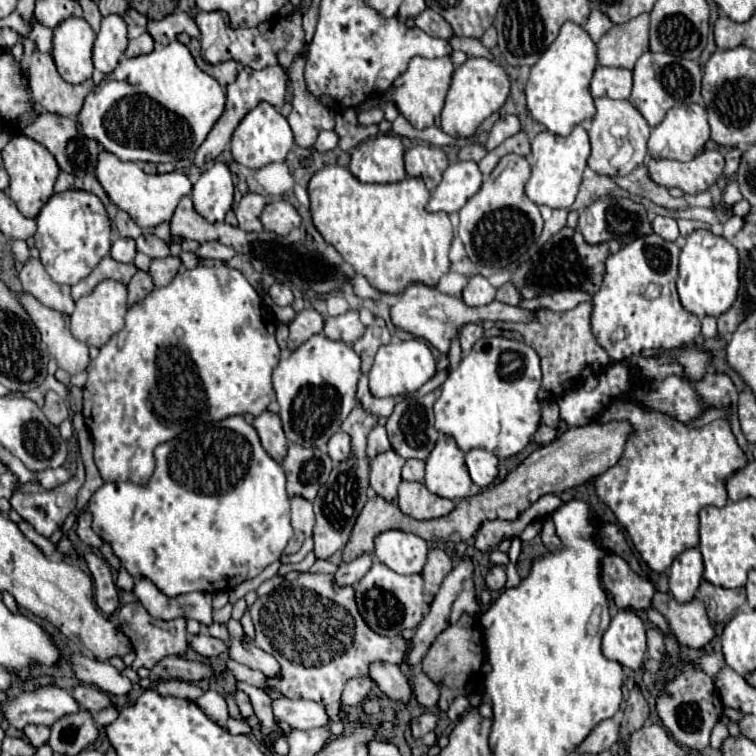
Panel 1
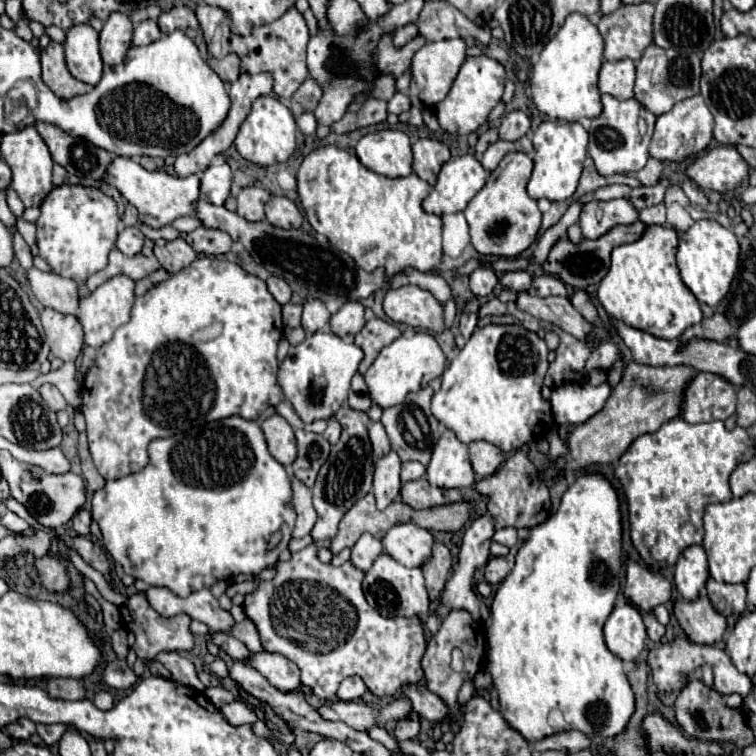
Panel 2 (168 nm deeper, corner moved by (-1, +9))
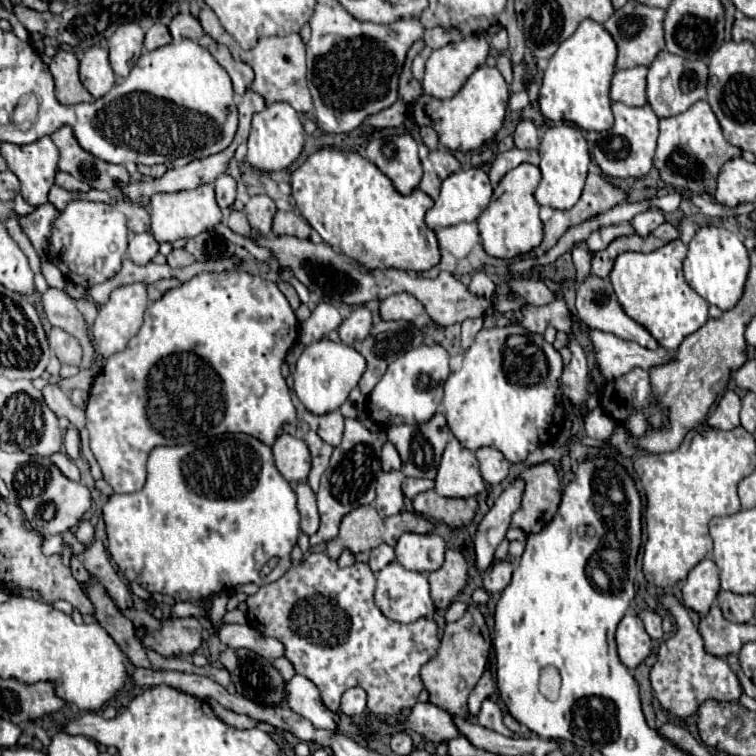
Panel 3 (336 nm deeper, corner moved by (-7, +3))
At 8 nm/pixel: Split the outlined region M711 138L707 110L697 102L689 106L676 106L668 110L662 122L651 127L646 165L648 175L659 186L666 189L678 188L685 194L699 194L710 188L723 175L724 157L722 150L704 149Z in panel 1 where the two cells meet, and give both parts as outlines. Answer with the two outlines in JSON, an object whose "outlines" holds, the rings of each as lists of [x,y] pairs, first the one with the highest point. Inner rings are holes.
{"outlines":[[[[697,102],[689,106],[676,106],[668,110],[660,124],[651,127],[647,155],[648,157],[687,162],[703,151],[710,138],[711,128],[704,104]]],[[[720,148],[703,149],[687,162],[648,157],[644,165],[650,179],[659,186],[678,188],[685,194],[699,194],[723,175],[724,157]]]]}

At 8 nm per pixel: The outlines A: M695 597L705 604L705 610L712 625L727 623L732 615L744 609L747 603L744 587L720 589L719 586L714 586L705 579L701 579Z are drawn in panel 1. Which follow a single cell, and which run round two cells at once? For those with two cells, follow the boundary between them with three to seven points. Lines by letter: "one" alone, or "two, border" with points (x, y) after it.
A: one

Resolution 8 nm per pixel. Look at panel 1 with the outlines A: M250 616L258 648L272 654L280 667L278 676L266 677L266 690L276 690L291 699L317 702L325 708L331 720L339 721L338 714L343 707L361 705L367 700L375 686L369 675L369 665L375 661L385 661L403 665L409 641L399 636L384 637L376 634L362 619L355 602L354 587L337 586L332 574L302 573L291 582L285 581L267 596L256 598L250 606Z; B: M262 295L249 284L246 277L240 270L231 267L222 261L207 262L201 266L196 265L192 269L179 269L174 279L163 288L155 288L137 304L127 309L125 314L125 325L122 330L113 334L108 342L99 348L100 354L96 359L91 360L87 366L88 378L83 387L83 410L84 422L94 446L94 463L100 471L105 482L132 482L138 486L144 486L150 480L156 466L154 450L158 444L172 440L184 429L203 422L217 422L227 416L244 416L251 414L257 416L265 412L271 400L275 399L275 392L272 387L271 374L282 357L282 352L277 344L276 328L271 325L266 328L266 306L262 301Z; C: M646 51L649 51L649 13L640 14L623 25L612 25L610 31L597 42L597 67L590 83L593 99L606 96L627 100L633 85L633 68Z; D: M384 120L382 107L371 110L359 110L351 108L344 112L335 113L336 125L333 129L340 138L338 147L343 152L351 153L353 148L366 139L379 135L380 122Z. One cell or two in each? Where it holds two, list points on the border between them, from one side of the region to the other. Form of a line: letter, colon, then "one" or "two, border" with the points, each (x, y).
A: two, border (368, 675), (352, 677), (343, 685), (340, 695), (342, 707)
B: one
C: two, border (597, 65), (626, 67), (632, 71)
D: two, border (357, 111), (356, 118), (361, 125), (377, 125)

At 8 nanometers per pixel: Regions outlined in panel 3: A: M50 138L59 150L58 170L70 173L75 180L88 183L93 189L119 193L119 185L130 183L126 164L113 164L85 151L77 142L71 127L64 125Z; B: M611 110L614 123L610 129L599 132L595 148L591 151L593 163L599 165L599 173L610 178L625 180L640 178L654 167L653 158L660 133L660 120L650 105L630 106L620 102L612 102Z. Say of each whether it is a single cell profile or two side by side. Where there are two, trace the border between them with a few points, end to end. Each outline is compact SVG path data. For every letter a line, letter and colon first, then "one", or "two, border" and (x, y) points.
A: one
B: one

